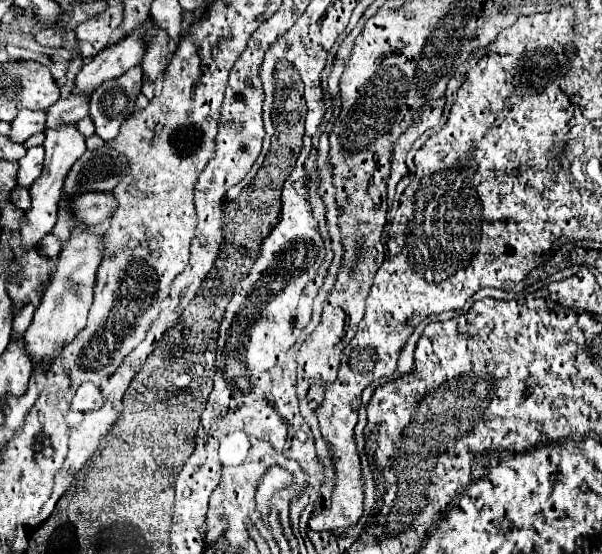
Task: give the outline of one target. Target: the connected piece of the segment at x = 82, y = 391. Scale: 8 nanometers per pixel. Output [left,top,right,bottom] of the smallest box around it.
[71,382,103,412]

